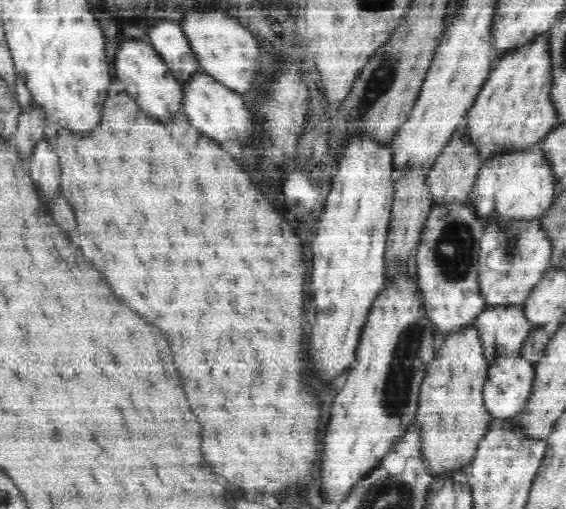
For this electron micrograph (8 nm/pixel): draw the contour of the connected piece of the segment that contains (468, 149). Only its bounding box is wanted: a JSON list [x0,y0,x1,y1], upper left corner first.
[428,121,483,203]

